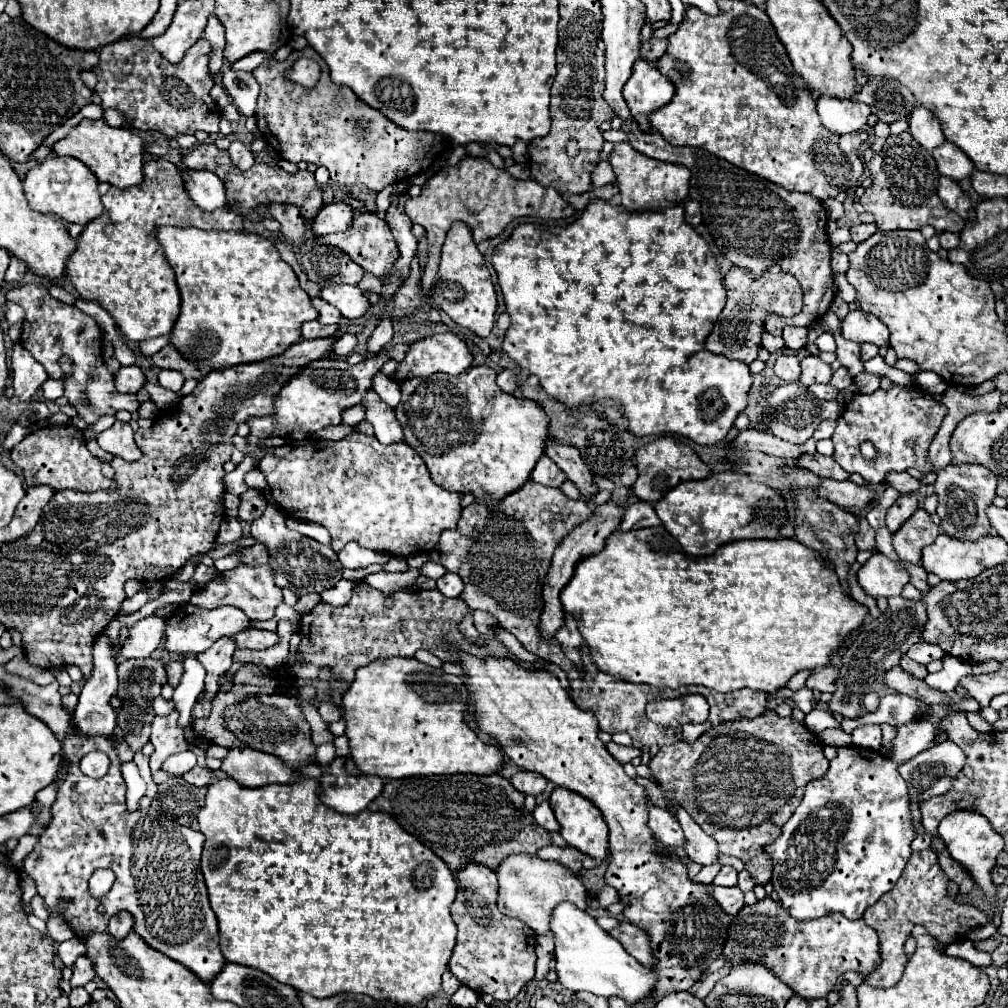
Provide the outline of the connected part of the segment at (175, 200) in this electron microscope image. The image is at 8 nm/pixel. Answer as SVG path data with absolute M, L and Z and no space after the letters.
M149 160L144 163L143 174L142 184L126 190L110 188L102 196L104 212L98 220L84 226L78 248L72 252L66 268L78 294L84 300L98 302L132 342L170 334L180 312L180 292L164 250L156 240L158 226L184 224L202 230L244 232L242 218L236 212L228 208L204 212L194 206L184 190L180 168L172 162Z

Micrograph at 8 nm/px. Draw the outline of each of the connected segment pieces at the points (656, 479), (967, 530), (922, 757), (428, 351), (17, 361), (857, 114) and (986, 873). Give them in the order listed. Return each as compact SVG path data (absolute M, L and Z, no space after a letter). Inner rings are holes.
M670 436L658 438L658 440L638 448L636 450L636 468L638 468L638 480L632 486L632 490L644 502L658 502L668 492L668 486L672 490L680 482L704 480L712 474L712 468L708 464L704 464L688 444L684 444L676 438L670 438Z
M960 464L960 466L946 466L938 470L934 492L938 496L938 516L942 518L940 530L952 538L960 540L978 540L986 534L990 534L990 522L986 518L986 508L992 504L996 496L996 484L998 478L980 464ZM976 508L976 514L974 514Z
M944 740L898 766L898 772L908 784L910 798L920 802L944 794L952 786L952 780L962 770L964 762L964 752L954 742Z
M434 334L414 342L400 362L396 376L400 380L414 376L430 376L434 372L460 374L472 366L474 356L470 354L466 342L456 334Z
M16 342L12 350L12 374L14 374L14 398L18 402L26 402L34 396L34 392L44 384L48 378L46 370L40 362L36 362L30 352Z
M820 96L818 114L822 124L828 130L836 134L848 134L848 132L862 130L866 126L870 108L864 102L852 102L852 100L834 98L834 96Z
M956 812L956 814L950 814L946 816L940 826L938 826L938 832L940 832L940 838L944 840L946 844L946 850L948 854L960 862L970 874L972 878L980 884L982 892L986 894L986 898L990 902L994 902L994 894L996 894L996 886L992 884L990 880L990 872L996 864L996 856L1002 852L1004 848L1004 840L1000 834L996 834L990 826L990 822L986 818L982 818L980 814L976 812Z

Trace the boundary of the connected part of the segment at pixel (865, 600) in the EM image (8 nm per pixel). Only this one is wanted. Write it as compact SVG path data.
M854 562L854 566L850 568L850 578L848 578L850 596L852 596L856 602L860 602L860 604L868 606L868 610L870 610L870 616L872 616L872 618L878 618L878 616L880 616L880 610L878 610L878 606L876 606L876 600L874 600L874 598L870 598L870 596L866 596L866 592L858 586L858 580L856 580L858 570L860 570L860 564L858 564L858 562Z

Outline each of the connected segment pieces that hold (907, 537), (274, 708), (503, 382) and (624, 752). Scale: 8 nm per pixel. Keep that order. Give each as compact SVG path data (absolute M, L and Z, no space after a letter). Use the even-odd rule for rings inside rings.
M918 508L916 514L892 534L892 544L902 562L920 564L922 548L930 546L938 534L938 526L932 522L930 514L924 508Z
M282 694L246 696L242 698L242 702L226 708L224 726L232 730L232 734L240 738L246 746L262 750L266 754L280 756L288 766L294 766L296 770L314 762L316 746L310 738L310 726L302 716L298 700L292 696L282 696Z
M502 370L498 374L498 386L508 392L508 394L516 394L518 392L518 378L512 370Z
M608 742L606 748L608 748L608 752L610 752L620 764L632 762L634 758L638 758L638 756L642 754L642 752L640 752L638 748L634 748L634 746L618 746L618 744L614 744L614 742Z

